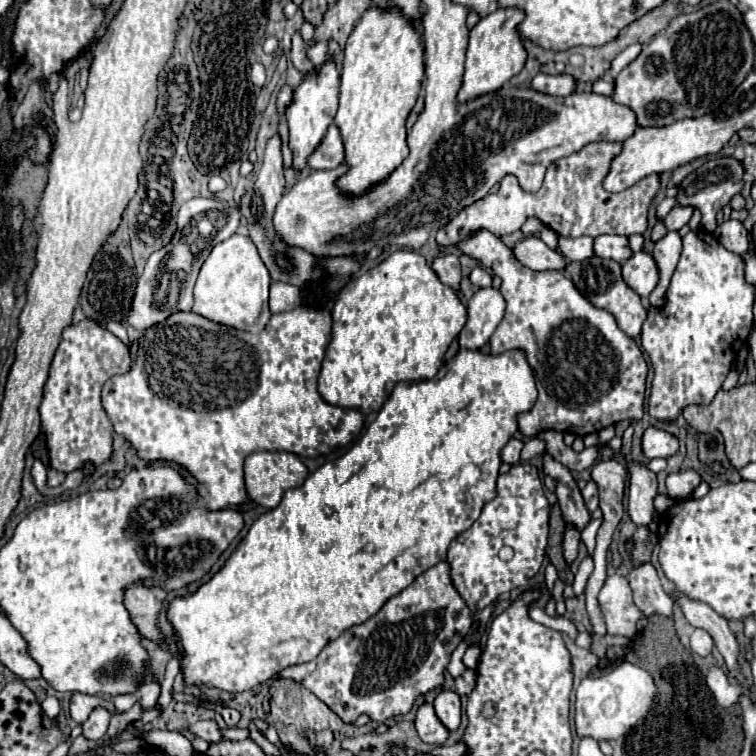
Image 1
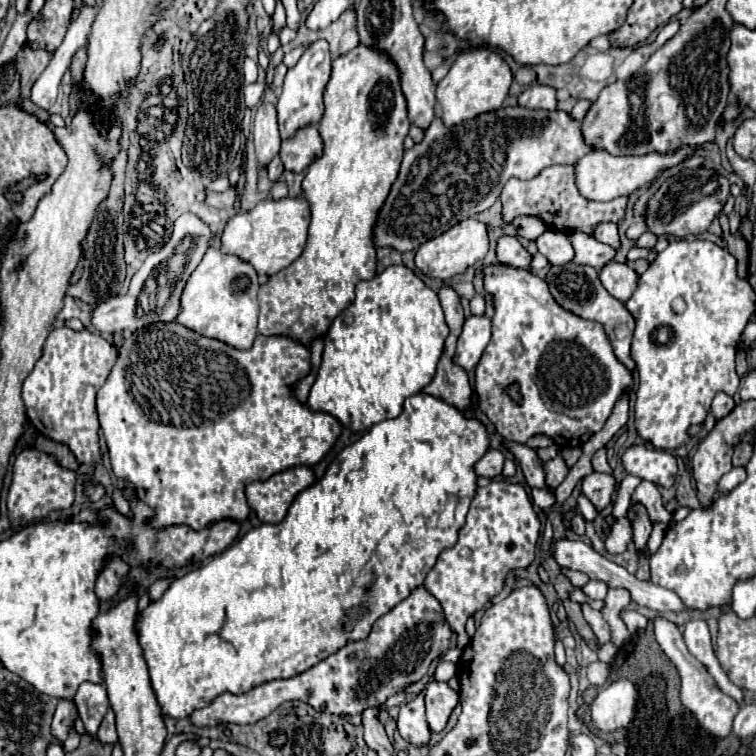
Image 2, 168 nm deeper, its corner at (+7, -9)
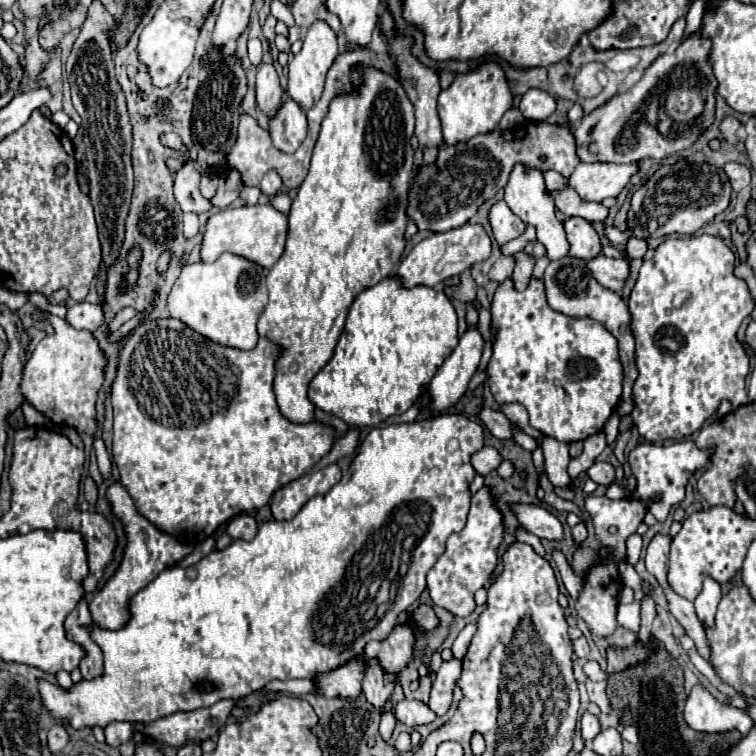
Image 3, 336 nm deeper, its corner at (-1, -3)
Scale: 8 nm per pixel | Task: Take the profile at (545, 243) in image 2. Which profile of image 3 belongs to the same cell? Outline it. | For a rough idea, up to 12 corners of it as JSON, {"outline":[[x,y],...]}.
{"outline":[[516,165],[504,201],[546,247],[566,257],[570,243],[556,219],[542,173]]}

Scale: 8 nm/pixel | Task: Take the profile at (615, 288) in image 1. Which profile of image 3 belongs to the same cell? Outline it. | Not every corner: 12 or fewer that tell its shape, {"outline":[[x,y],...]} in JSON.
{"outline":[[584,259],[552,261],[548,305],[600,321],[616,339],[624,367],[618,415],[634,409],[632,315],[602,287]]}

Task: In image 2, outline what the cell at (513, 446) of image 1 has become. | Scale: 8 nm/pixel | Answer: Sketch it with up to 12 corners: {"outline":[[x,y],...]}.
{"outline":[[488,449],[474,471],[480,477],[496,479],[502,473],[504,455]]}

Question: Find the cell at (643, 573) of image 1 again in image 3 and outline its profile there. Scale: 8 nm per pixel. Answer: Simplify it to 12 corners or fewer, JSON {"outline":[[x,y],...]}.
{"outline":[[702,683],[686,699],[684,721],[704,733],[746,735],[754,721]]}

